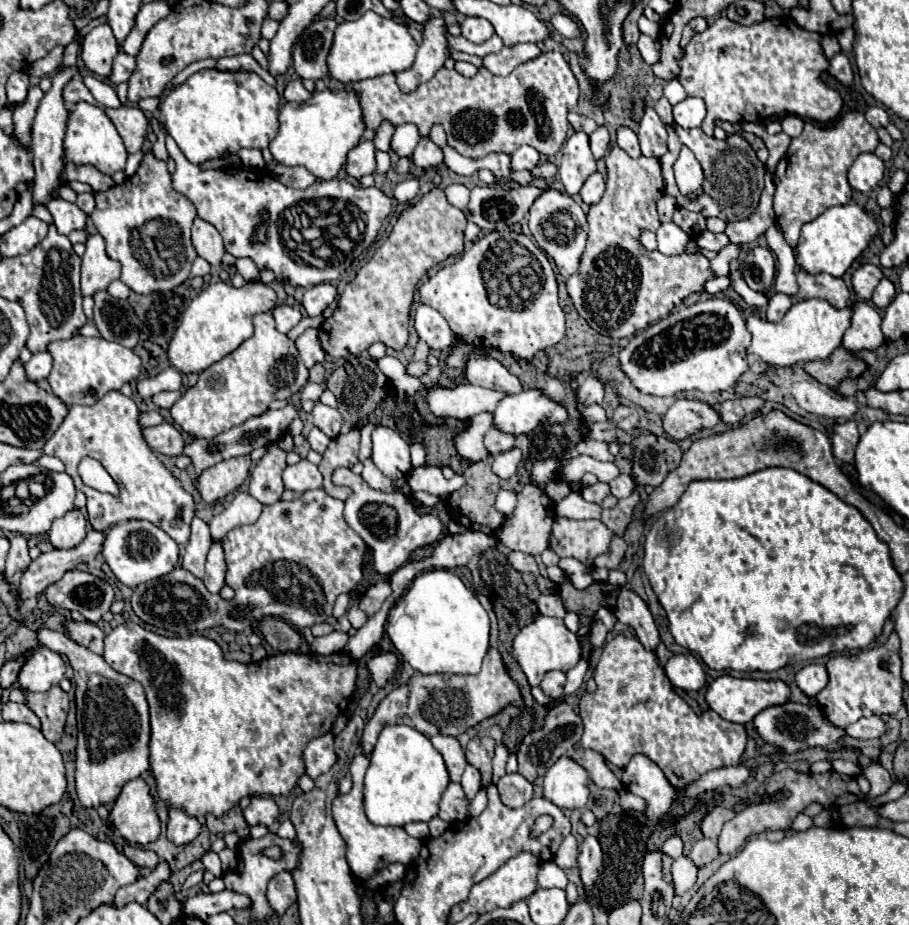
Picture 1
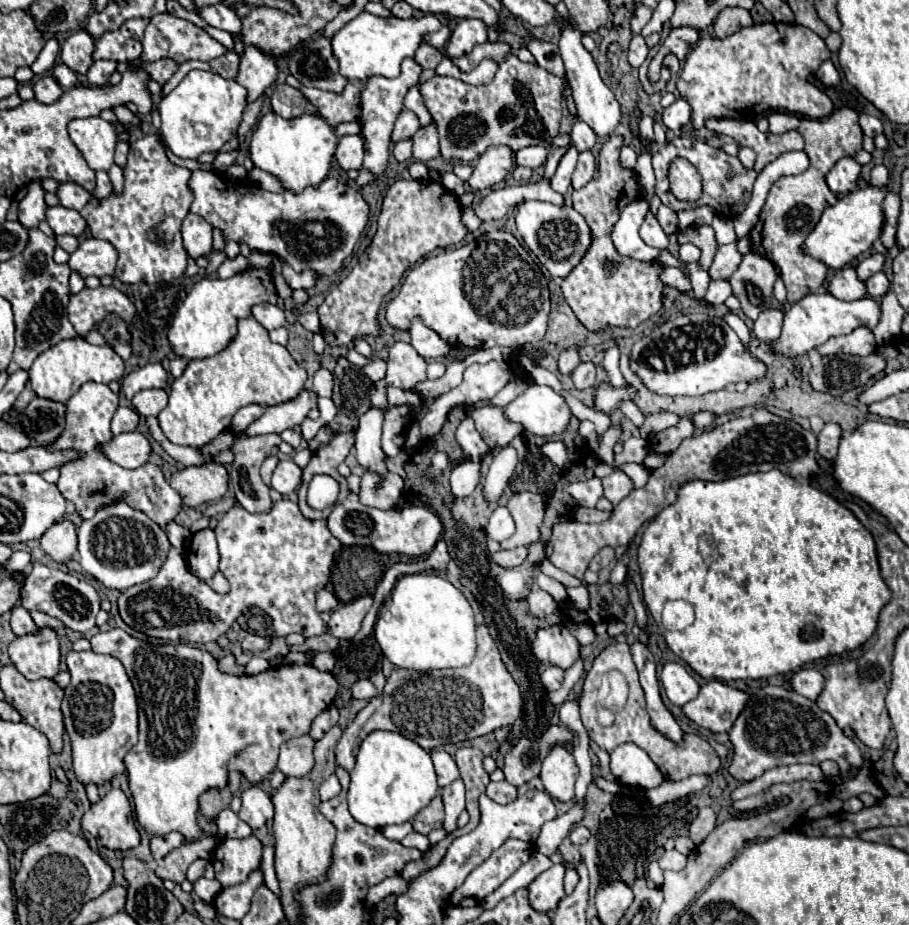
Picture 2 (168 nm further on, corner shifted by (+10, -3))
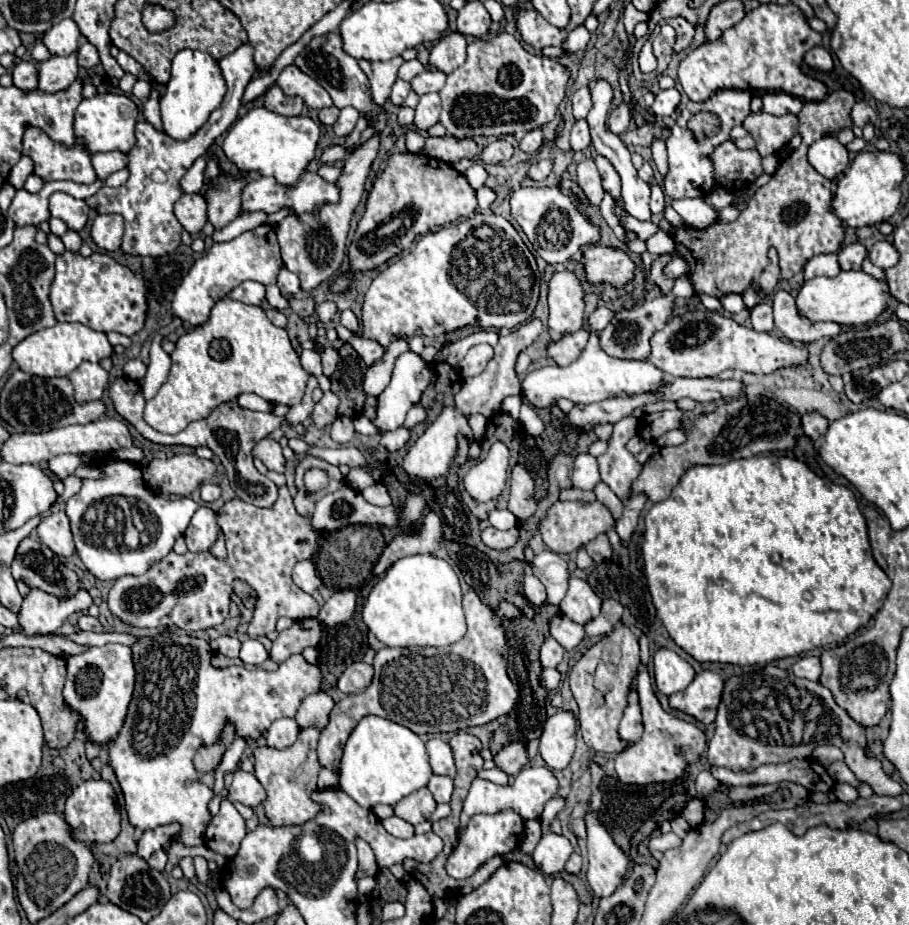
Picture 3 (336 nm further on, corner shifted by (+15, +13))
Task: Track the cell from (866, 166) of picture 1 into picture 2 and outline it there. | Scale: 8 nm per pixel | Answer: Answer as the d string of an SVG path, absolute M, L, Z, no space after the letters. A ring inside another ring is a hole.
M840 158L826 174L826 184L834 194L848 194L858 188L860 164L854 158Z

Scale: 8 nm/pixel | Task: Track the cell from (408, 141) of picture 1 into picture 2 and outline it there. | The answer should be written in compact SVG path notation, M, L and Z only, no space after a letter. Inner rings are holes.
M402 110L398 120L396 120L396 126L394 126L394 132L392 132L392 140L394 142L400 142L404 138L410 138L414 136L414 132L420 128L420 122L418 122L418 116L412 112L412 110Z

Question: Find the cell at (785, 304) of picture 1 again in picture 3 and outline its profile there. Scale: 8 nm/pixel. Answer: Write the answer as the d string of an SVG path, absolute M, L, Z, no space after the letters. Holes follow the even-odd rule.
M767 302L757 304L751 310L751 322L753 322L753 328L757 332L769 332L769 330L773 330L775 324L773 324L773 308L771 308L771 304L767 304Z

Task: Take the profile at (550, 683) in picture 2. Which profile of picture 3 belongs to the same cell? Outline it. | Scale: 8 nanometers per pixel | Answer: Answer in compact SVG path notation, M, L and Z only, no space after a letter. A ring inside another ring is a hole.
M547 638L545 644L541 646L543 668L555 668L563 660L563 654L565 654L565 650L559 646L559 642L553 640L553 638Z

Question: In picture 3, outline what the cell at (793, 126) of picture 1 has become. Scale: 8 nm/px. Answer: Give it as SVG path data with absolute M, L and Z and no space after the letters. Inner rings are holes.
M771 92L763 94L763 110L773 114L773 116L783 116L783 114L799 114L803 102L797 96L785 94L785 92Z

